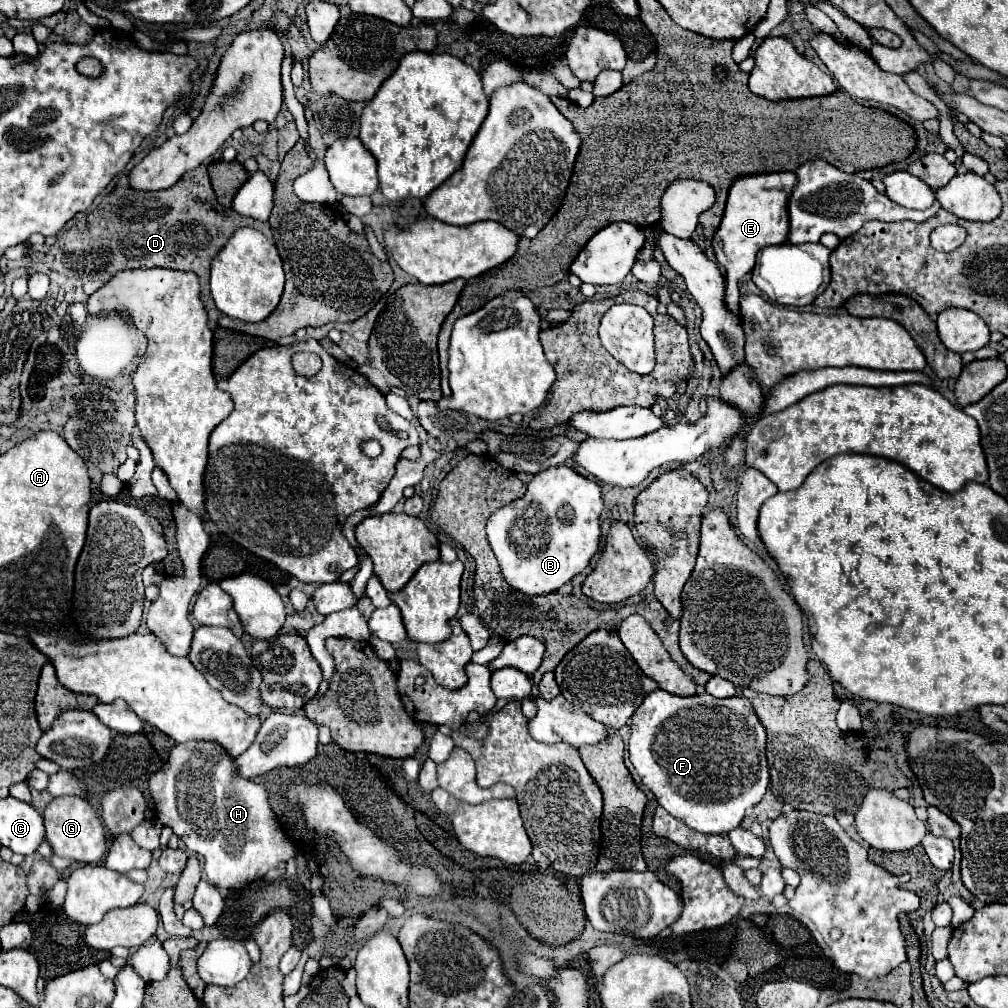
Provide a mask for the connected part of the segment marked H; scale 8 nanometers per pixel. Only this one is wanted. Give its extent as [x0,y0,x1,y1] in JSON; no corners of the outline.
[150,742,294,888]

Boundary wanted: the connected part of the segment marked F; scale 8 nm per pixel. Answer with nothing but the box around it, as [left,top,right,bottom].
[628,688,770,834]

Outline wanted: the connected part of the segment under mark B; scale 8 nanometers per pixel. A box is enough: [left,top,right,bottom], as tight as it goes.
[486,466,602,596]

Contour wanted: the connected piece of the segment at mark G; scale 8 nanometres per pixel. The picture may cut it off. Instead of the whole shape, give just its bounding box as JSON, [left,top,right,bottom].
[44,796,106,864]

